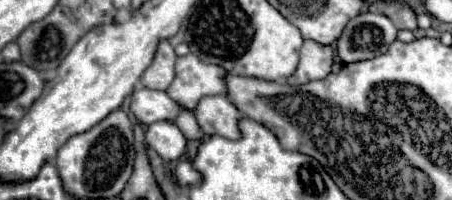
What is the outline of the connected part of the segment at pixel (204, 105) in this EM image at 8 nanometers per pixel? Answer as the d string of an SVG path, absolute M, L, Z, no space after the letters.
M223 94L201 98L201 102L193 108L193 116L195 116L199 128L203 130L203 134L207 134L207 136L219 134L219 136L225 136L231 140L239 138L237 122L239 122L239 118L243 118L243 114Z

